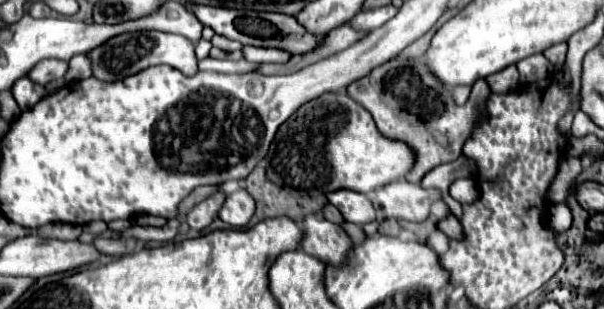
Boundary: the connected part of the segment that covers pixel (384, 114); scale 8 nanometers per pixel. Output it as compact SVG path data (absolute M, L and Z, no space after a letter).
M394 58L370 72L370 76L356 80L348 86L348 96L362 104L374 118L382 136L408 144L414 152L414 168L404 176L408 182L418 184L432 168L452 162L462 154L462 146L470 136L476 122L476 106L482 106L490 88L484 80L472 86L472 94L464 106L456 106L450 88L442 86L424 64L424 58L400 60Z

